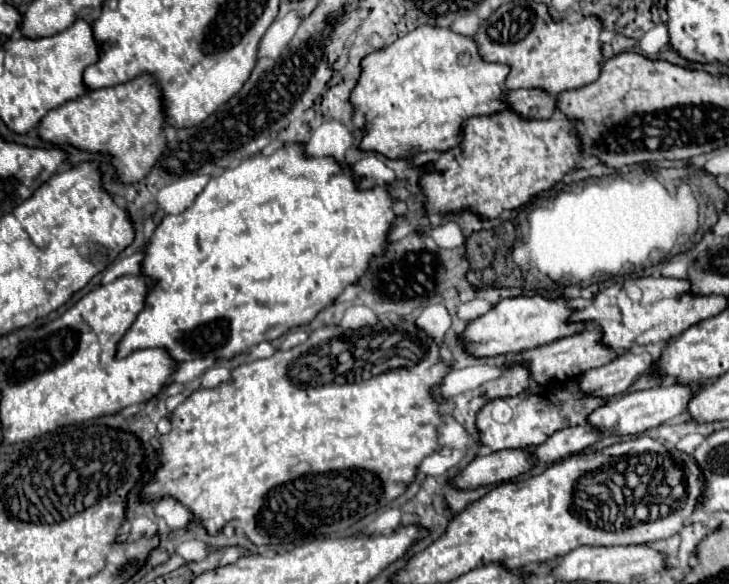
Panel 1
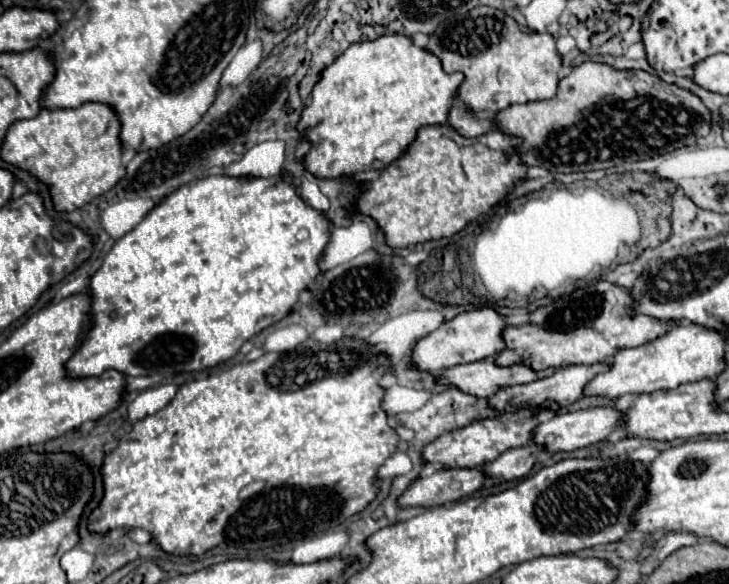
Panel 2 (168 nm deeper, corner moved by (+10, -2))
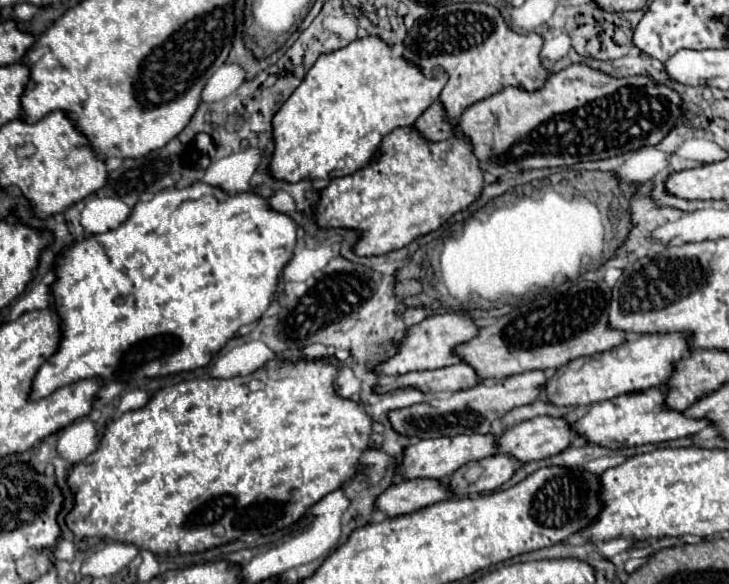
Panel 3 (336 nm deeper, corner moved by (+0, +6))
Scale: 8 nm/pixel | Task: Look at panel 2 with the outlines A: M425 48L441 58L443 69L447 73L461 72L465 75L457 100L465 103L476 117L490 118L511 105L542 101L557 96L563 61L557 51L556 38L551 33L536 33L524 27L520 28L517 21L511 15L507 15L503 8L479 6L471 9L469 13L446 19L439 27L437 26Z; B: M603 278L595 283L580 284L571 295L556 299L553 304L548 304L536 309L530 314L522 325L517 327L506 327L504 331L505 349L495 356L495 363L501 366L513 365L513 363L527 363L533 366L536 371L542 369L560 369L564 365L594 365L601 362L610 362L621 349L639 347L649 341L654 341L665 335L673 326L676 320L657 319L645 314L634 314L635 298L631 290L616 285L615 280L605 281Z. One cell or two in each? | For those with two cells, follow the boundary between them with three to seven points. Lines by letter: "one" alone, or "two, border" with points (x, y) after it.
A: one
B: one

